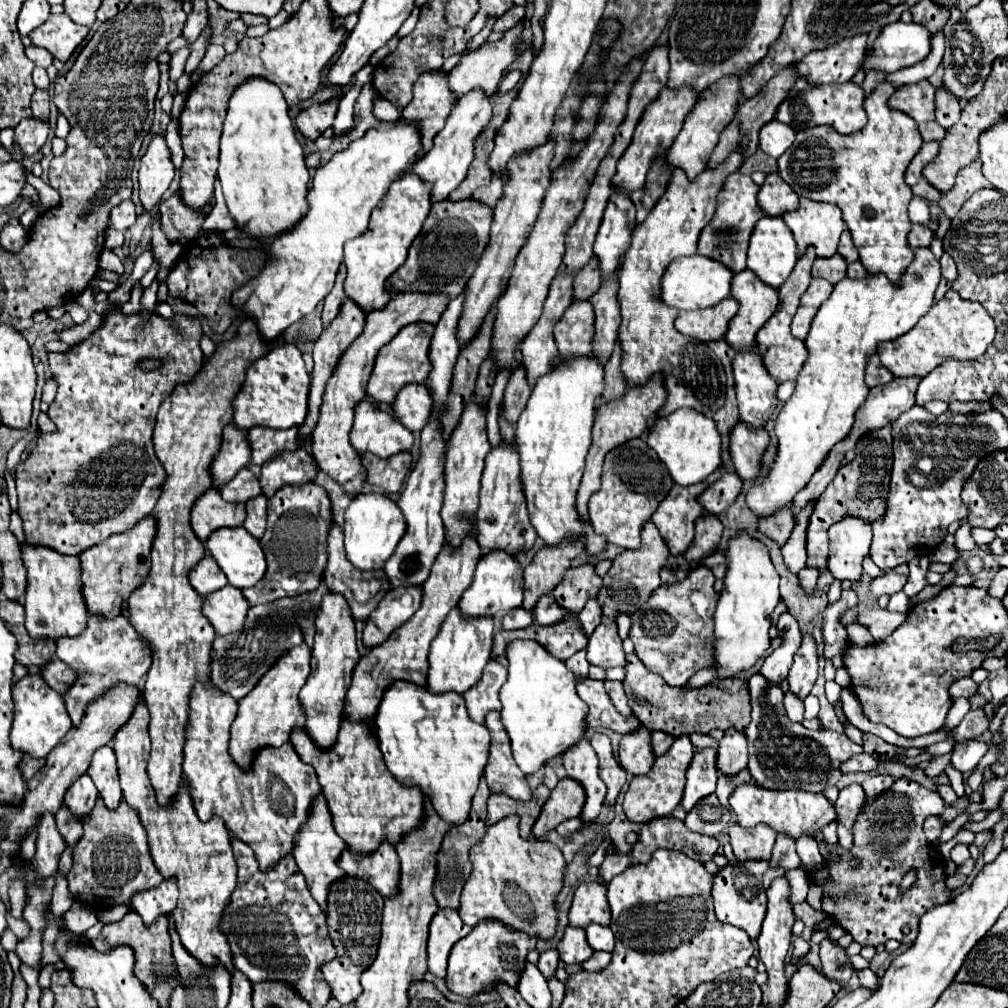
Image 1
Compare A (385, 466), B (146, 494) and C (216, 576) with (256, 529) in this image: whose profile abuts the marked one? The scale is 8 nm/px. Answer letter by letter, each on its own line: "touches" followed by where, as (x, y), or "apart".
A: apart
B: apart
C: apart

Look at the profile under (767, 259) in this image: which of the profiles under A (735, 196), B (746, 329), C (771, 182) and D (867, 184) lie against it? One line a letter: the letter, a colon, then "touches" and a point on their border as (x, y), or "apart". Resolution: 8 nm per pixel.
A: touches (749, 238)
B: touches (761, 279)
C: touches (772, 216)
D: apart

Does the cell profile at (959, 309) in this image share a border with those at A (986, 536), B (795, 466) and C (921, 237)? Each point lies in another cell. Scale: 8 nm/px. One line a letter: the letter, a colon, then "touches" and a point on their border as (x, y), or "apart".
A: apart
B: touches (905, 332)
C: apart

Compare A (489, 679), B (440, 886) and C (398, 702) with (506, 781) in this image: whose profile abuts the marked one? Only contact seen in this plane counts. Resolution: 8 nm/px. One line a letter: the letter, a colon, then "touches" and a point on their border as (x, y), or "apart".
A: touches (488, 713)
B: touches (487, 784)
C: touches (489, 747)

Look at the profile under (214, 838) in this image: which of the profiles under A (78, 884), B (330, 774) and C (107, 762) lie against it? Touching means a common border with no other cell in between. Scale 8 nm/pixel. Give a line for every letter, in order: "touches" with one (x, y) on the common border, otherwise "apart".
A: touches (146, 837)
B: apart
C: touches (117, 770)

